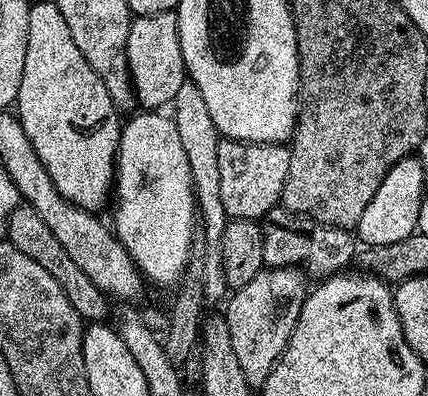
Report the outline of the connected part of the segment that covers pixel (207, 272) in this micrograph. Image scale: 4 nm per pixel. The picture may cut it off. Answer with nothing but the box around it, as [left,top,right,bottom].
[171,78,231,301]

